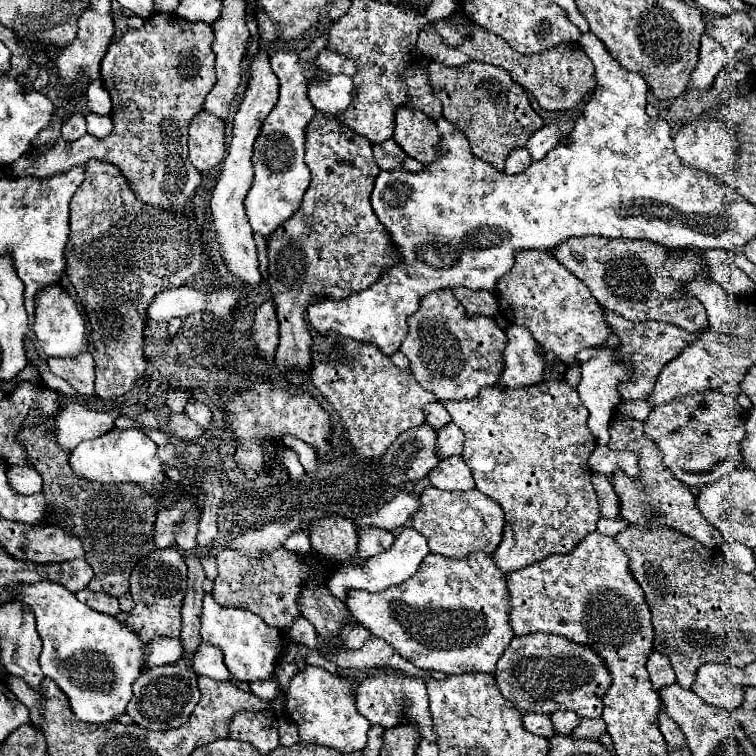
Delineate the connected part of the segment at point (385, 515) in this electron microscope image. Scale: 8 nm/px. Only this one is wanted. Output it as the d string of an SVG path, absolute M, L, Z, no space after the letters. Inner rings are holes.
M399 494L397 498L387 502L381 510L377 510L373 514L355 516L351 520L359 528L375 526L375 528L383 528L383 530L393 532L393 530L405 526L405 522L415 514L417 508L419 508L419 500L413 494Z

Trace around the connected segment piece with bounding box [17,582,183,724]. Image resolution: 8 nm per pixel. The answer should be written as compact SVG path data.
M55 582L23 584L19 590L21 596L17 596L17 600L27 604L37 618L37 632L43 640L43 652L39 656L41 670L45 676L55 680L63 692L67 692L71 710L81 722L117 722L117 718L125 714L131 700L131 686L141 676L141 670L173 664L183 656L179 639L155 636L151 642L143 644L135 630L113 618L121 612L115 596L85 588L77 592L77 600L75 594Z

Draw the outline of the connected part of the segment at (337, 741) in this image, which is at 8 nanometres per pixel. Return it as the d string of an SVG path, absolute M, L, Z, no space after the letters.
M307 666L291 680L289 688L285 690L285 696L287 696L286 714L299 726L301 742L305 744L313 742L313 744L337 748L341 754L349 754L365 748L367 730L371 724L369 720L357 714L353 686L349 684L347 678L343 680L341 676L333 676L325 668Z

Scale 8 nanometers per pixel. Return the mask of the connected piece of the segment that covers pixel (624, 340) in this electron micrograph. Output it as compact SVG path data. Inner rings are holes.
M605 310L605 318L613 330L613 334L617 334L621 338L621 344L619 344L619 354L621 356L629 356L633 360L633 368L635 368L635 374L633 374L633 380L629 384L621 384L619 386L619 394L623 400L627 398L633 398L633 400L645 400L649 396L649 392L653 390L653 384L655 384L655 378L659 374L659 370L671 362L675 356L681 354L681 350L685 346L689 346L693 340L697 340L697 334L691 334L679 326L671 326L667 322L629 322L609 310Z

